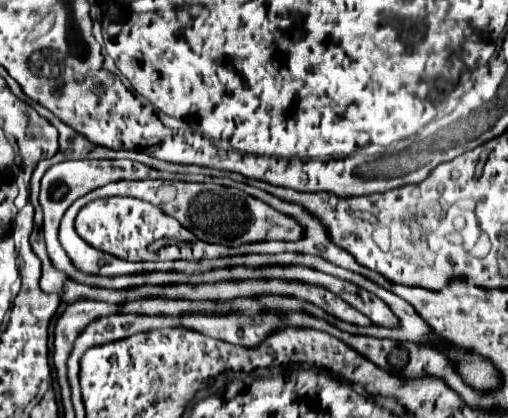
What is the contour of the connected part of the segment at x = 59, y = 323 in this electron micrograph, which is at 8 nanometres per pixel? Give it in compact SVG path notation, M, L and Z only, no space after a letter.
M76 300L76 304L68 304L62 316L58 316L54 326L54 354L52 362L56 368L56 376L66 376L66 360L76 340L78 332L90 324L90 320L122 312L120 304L106 304L104 300Z

